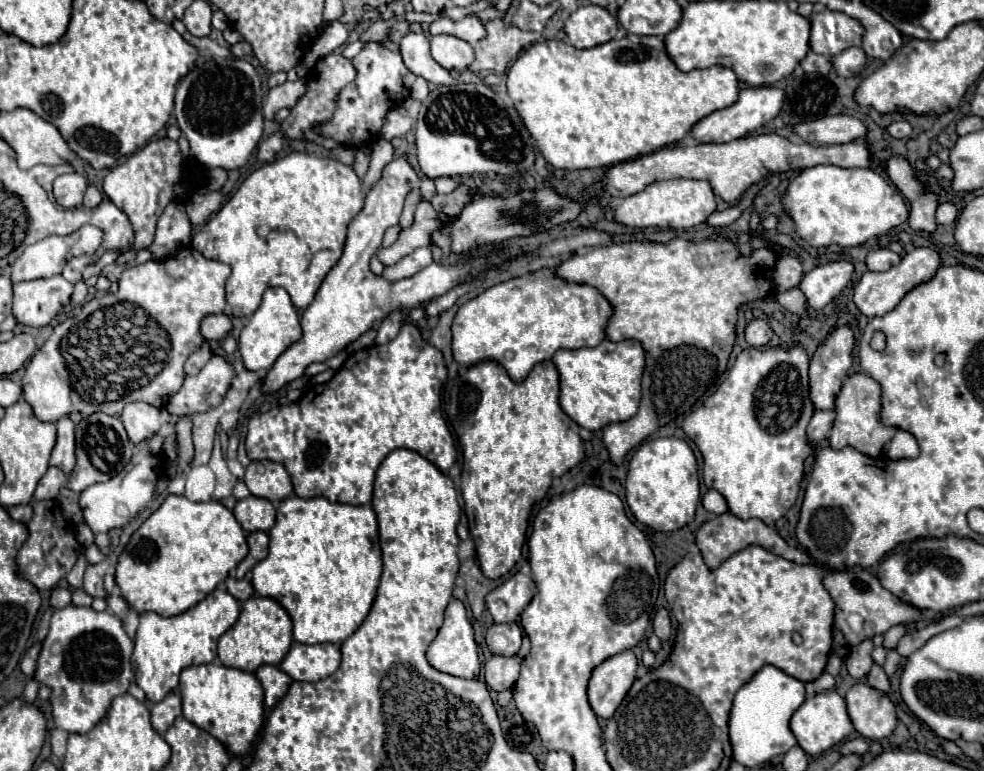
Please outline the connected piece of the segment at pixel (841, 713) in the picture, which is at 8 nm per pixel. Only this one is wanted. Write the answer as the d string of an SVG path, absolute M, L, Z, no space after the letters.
M827 691L827 693L819 693L811 699L807 699L791 717L791 731L797 737L799 747L809 753L809 755L819 755L827 749L831 749L833 745L845 741L851 733L853 733L853 723L847 715L845 709L845 699L837 693L837 691Z

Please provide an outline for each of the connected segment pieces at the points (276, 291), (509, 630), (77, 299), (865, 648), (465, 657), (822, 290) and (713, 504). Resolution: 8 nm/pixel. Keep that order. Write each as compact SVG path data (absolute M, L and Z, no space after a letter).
M271 287L265 291L263 301L259 309L251 315L249 323L243 327L241 337L239 337L239 353L243 357L243 365L249 371L261 371L261 369L271 369L277 357L295 341L301 337L301 325L299 325L299 315L291 303L289 293L283 287Z
M505 623L505 625L491 625L487 629L485 641L493 655L515 655L521 647L523 631L517 623Z
M77 283L75 285L75 291L73 291L73 297L71 297L71 305L65 307L61 313L67 313L71 307L85 303L85 299L87 299L87 285L85 283Z
M867 639L867 641L863 641L859 647L855 647L855 649L851 651L851 655L847 657L845 667L847 667L847 671L849 671L849 675L851 675L853 679L863 679L863 677L869 673L871 665L873 665L871 651L873 651L873 643Z
M459 599L449 601L449 605L445 609L445 621L443 621L435 641L427 649L427 661L437 671L447 673L447 675L455 675L455 677L463 677L463 679L479 677L479 669L481 669L481 665L479 665L479 649L477 649L477 643L475 643L471 621L467 619L465 605Z
M833 261L815 267L809 271L799 289L805 293L807 303L813 309L823 309L827 303L831 303L851 281L853 275L853 263L851 261Z
M709 489L705 495L703 495L703 507L715 515L721 515L727 511L727 505L725 505L725 497L721 497L721 493L717 493L715 489Z

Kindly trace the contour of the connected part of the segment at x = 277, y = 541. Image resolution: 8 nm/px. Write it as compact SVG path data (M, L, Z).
M287 497L269 531L269 555L251 571L257 595L275 599L293 621L297 643L341 645L367 617L381 577L377 517L369 505Z

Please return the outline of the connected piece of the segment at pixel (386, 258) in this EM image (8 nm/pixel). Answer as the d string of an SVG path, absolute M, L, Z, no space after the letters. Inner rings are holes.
M421 201L409 229L401 229L399 239L391 247L381 247L377 257L383 265L395 265L401 257L413 253L417 247L431 245L431 235L439 227L439 217L429 201Z

